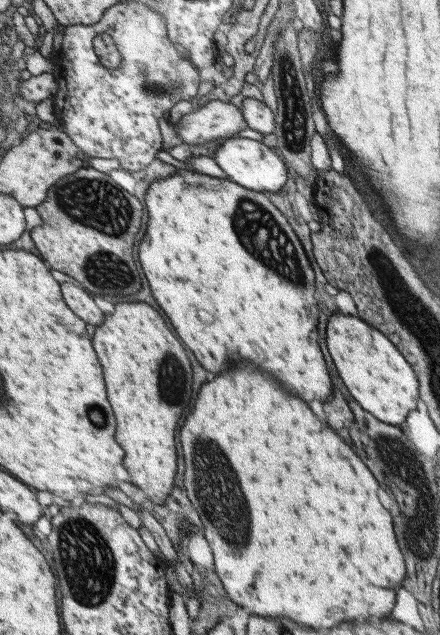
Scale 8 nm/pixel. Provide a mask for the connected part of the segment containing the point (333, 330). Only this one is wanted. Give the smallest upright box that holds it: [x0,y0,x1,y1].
[326,313,418,423]

